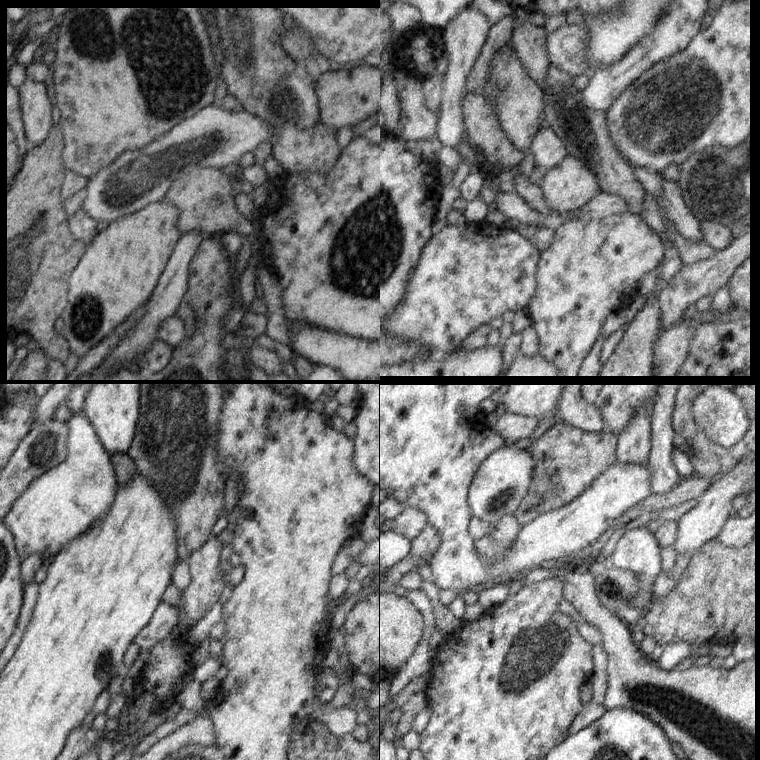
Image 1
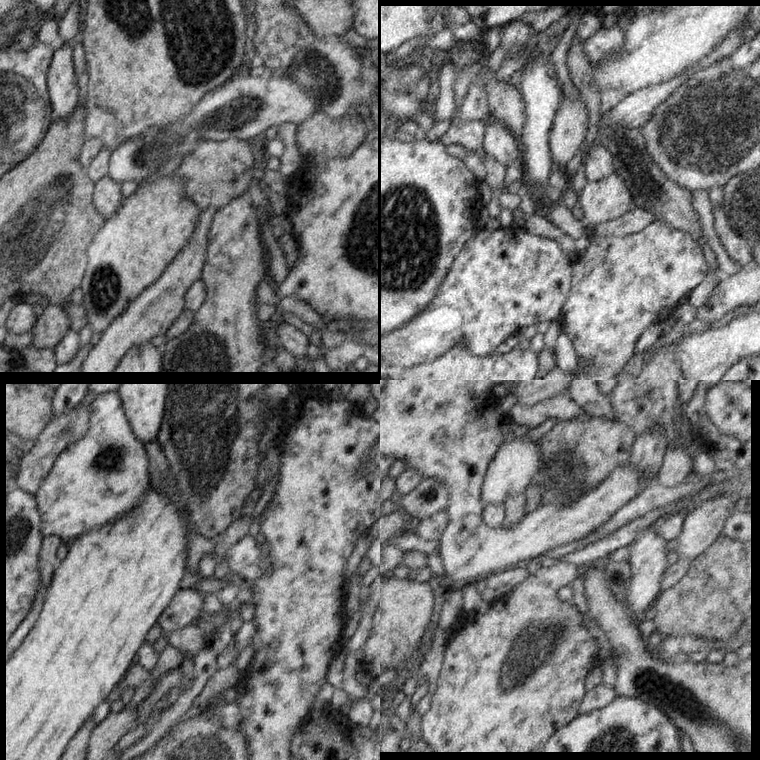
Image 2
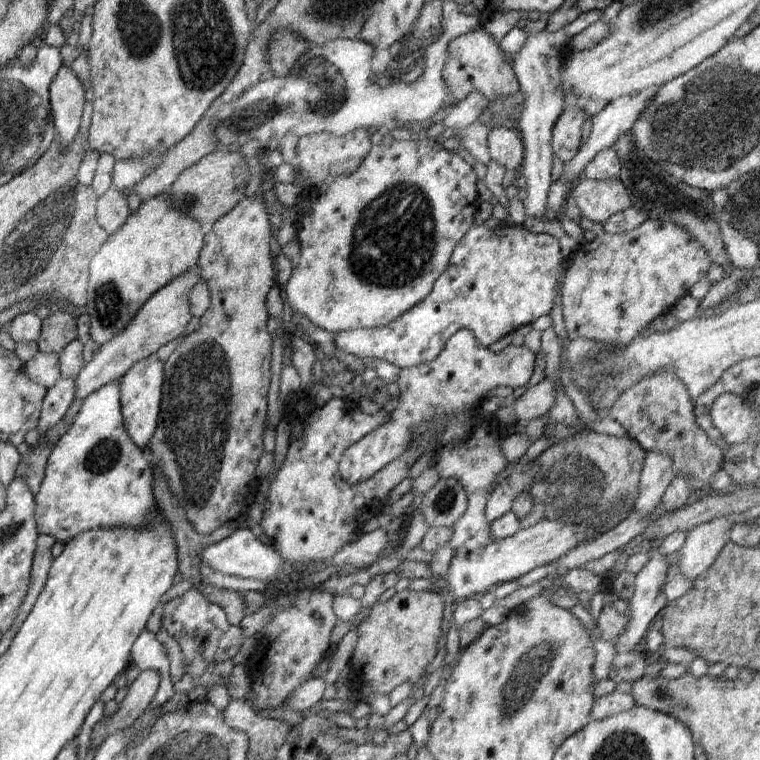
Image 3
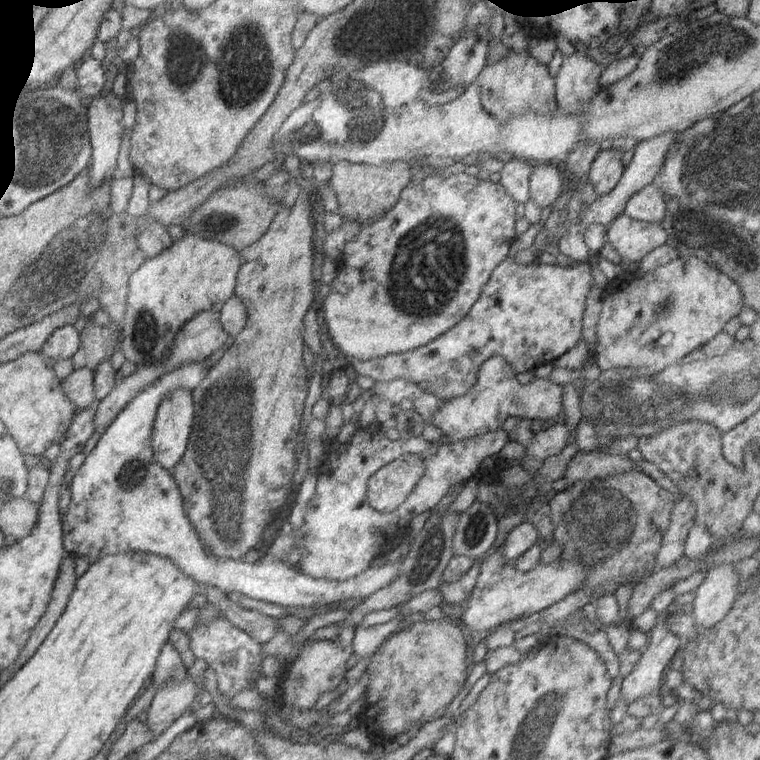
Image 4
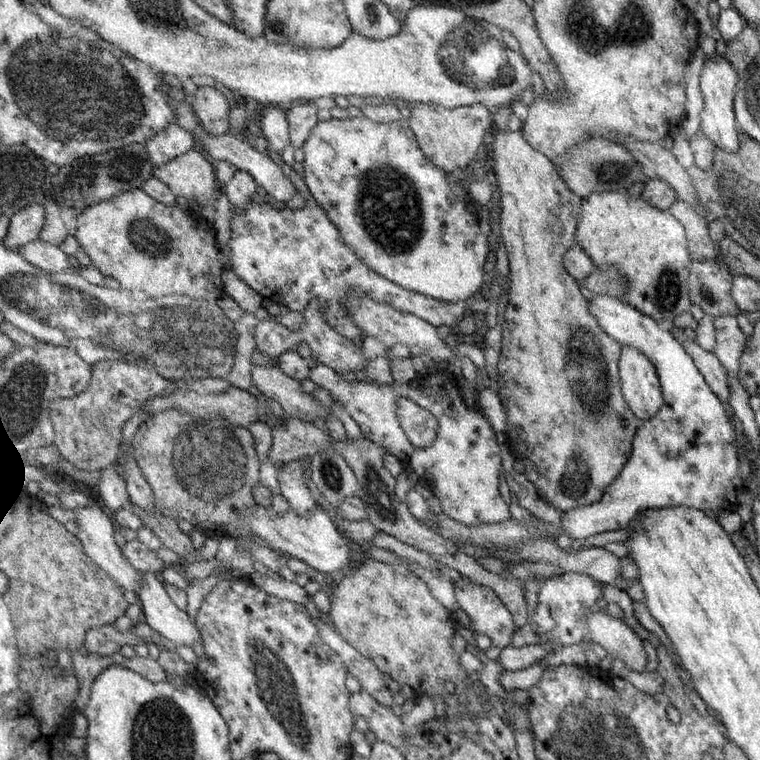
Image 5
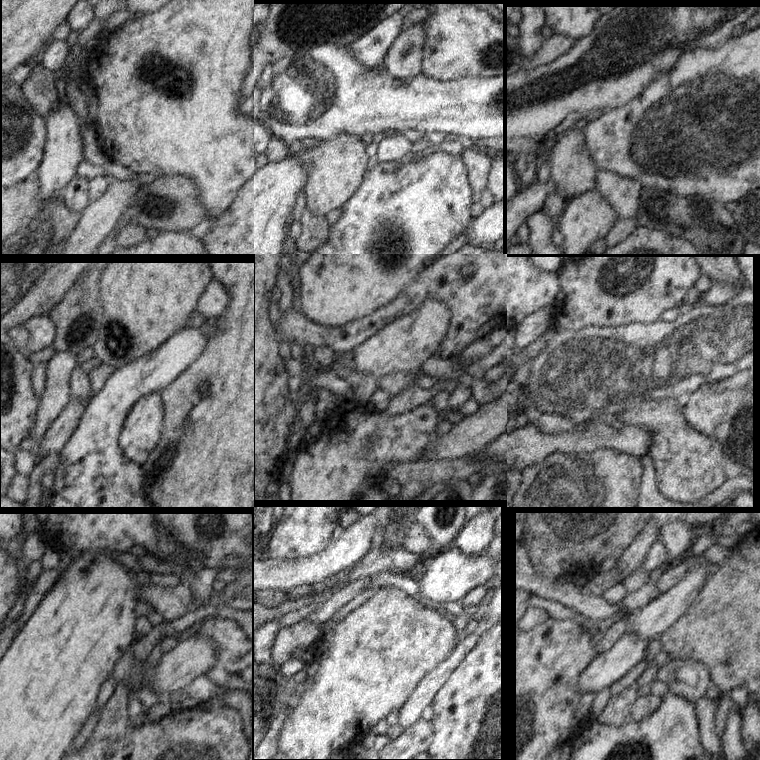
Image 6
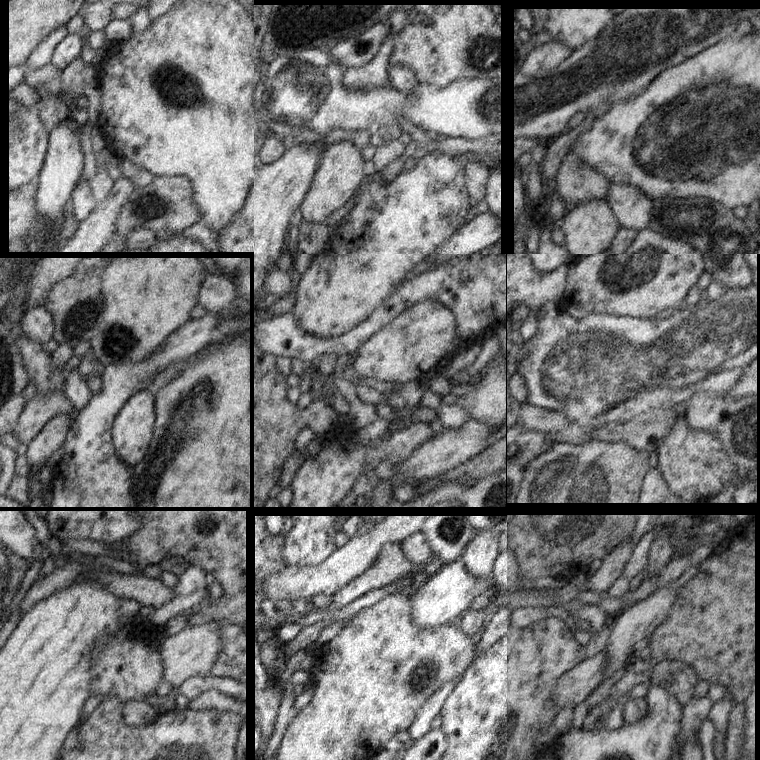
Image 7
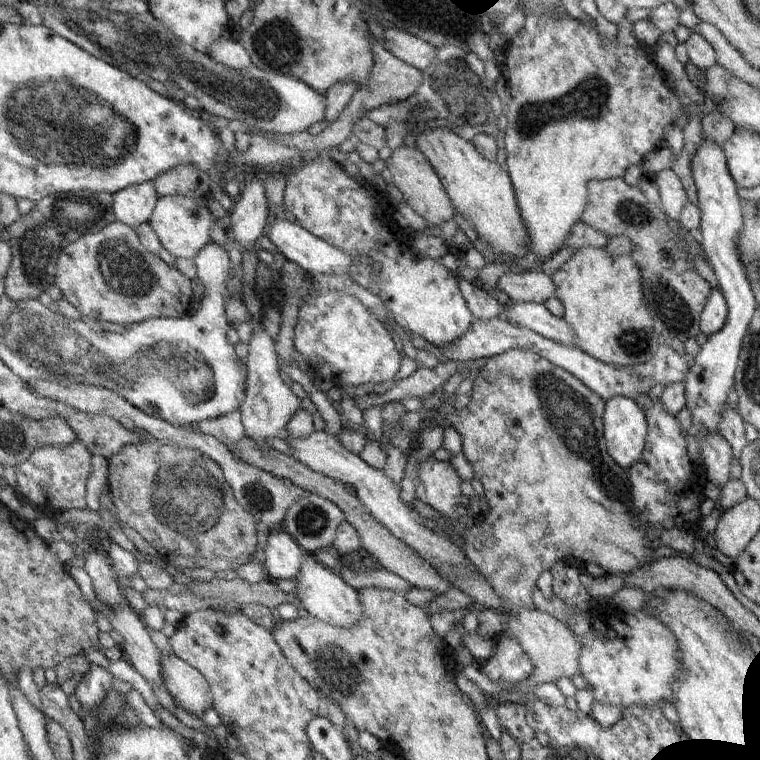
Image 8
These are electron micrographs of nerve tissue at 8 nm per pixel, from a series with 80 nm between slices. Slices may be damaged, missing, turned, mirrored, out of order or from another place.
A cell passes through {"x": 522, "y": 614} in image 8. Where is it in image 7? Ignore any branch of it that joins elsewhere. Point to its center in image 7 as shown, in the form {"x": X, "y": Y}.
{"x": 192, "y": 653}

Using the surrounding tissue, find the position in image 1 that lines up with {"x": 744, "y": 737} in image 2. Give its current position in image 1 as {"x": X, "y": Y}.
{"x": 739, "y": 744}

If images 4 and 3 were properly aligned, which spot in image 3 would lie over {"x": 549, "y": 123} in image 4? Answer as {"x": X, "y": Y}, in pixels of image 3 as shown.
{"x": 509, "y": 91}

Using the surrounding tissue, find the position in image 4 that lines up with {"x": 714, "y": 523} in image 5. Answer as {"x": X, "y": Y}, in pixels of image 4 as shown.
{"x": 93, "y": 572}

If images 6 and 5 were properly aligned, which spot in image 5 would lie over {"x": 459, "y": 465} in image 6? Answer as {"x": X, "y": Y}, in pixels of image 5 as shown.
{"x": 325, "y": 441}

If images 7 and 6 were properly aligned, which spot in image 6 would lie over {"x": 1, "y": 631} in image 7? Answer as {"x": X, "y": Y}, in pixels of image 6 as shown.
{"x": 7, "y": 634}

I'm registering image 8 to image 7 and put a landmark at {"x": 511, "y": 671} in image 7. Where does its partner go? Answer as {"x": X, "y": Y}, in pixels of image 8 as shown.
{"x": 243, "y": 663}

